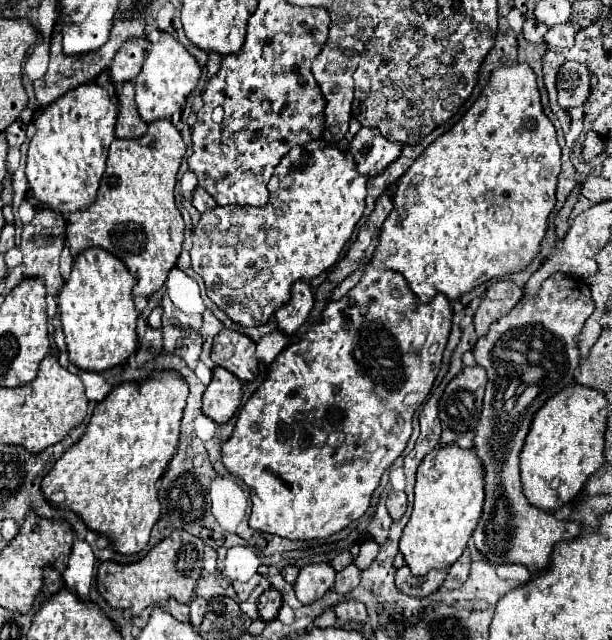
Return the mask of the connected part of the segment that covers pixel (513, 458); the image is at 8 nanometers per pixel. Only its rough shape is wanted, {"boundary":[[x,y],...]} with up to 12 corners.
{"boundary":[[555,272],[473,348],[489,374],[475,548],[545,570],[583,534],[531,506],[519,452],[575,382],[595,302]]}

